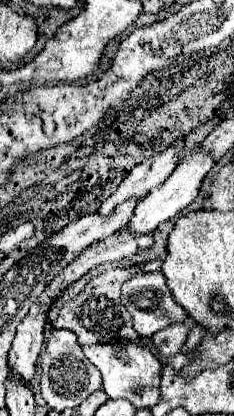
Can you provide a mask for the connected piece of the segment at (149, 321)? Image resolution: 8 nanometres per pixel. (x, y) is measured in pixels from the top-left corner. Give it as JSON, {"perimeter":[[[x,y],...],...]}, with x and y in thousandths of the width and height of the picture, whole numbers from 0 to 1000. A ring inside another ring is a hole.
{"perimeter":[[[679,651],[671,656],[603,656],[603,661],[577,661],[551,675],[534,675],[534,685],[517,690],[517,728],[560,752],[568,791],[603,810],[645,810],[679,791],[705,791],[714,781],[731,781],[748,772],[791,772],[799,767],[791,743],[774,743],[774,733],[748,728],[722,690],[705,685],[705,666]]]}

